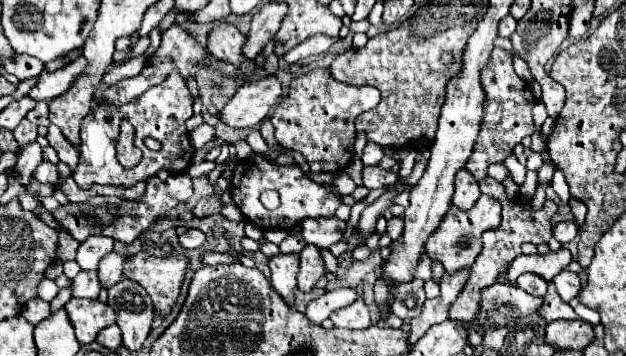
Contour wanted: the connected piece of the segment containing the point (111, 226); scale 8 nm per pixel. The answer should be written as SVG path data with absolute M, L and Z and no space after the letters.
M183 172L183 176L169 176L165 182L161 182L157 176L151 176L151 180L147 180L143 196L137 200L123 200L115 196L95 196L83 204L59 206L53 216L71 232L71 236L77 242L83 242L89 234L101 234L101 236L109 236L113 240L129 244L137 240L145 230L149 230L149 226L155 220L163 218L177 204L187 202L191 194L193 194L193 184L187 172Z

